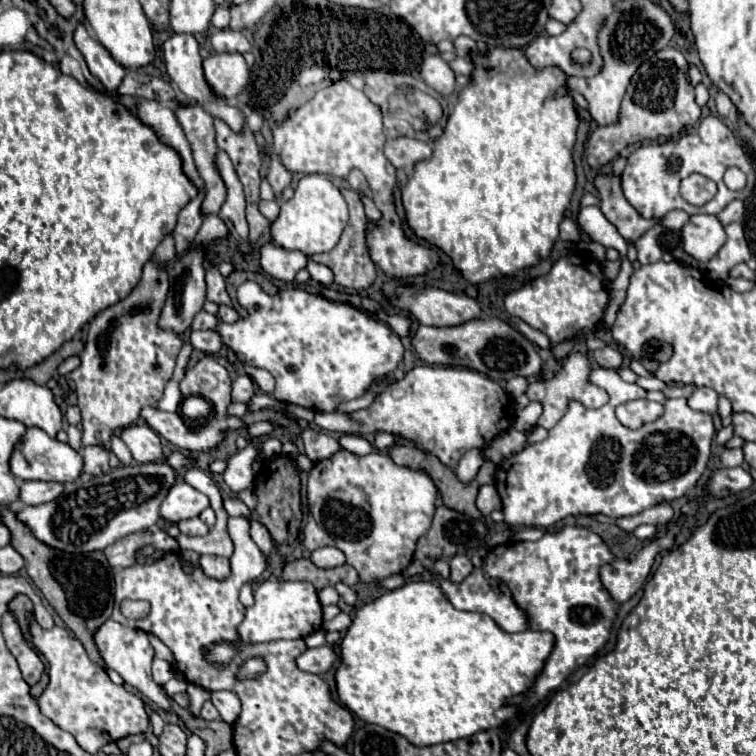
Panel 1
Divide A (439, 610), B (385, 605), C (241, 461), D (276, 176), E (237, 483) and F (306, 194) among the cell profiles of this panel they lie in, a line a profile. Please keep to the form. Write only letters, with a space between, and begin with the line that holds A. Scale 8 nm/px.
A B
C E
D
F

